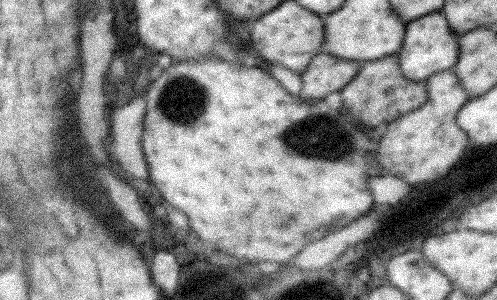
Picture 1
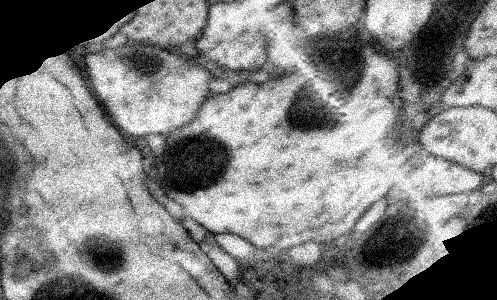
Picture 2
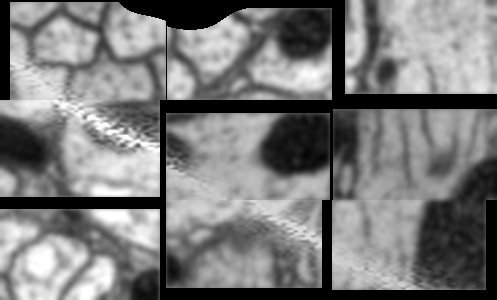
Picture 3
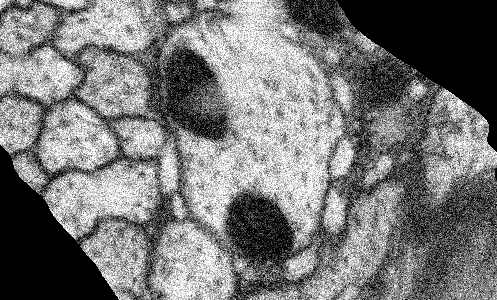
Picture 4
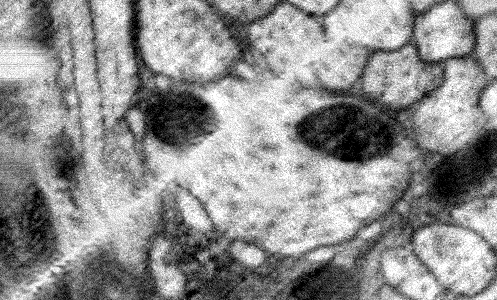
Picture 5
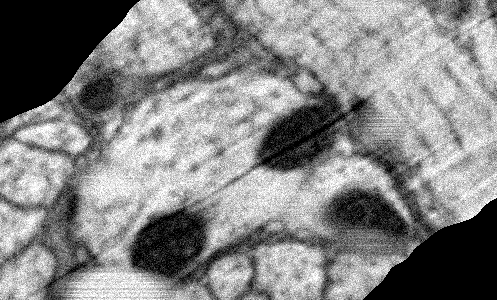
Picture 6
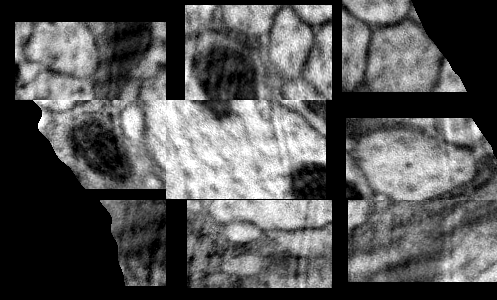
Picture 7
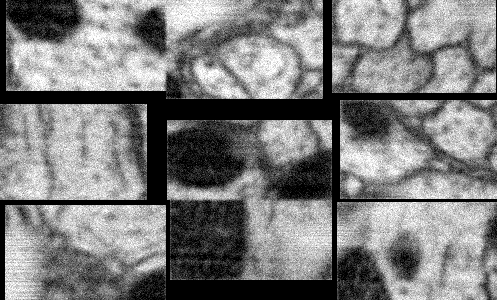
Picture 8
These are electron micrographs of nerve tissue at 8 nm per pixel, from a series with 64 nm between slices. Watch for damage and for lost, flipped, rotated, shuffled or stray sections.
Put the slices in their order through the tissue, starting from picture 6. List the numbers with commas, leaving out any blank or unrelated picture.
6, 3, 8, 2, 5, 4, 7, 1

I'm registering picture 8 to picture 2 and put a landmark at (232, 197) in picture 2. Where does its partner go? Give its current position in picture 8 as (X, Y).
(50, 58)

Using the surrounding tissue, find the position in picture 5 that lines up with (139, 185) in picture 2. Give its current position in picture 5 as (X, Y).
(129, 117)

